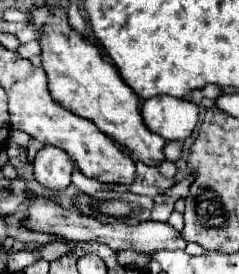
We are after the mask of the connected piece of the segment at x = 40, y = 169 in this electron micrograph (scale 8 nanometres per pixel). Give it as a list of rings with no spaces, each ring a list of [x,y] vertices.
[[[46,145],[34,157],[34,179],[48,191],[64,191],[70,185],[74,163],[58,147]]]

